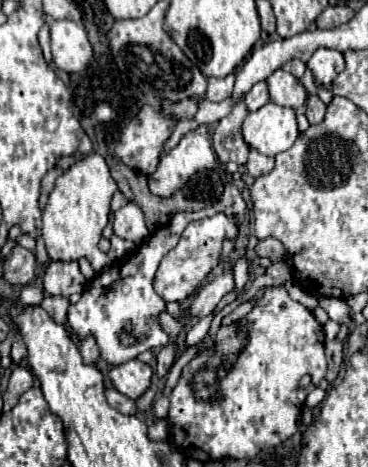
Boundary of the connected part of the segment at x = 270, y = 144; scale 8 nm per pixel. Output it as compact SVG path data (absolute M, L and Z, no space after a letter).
M266 103L254 113L248 113L242 125L244 141L264 155L278 155L288 151L298 133L296 115L290 107L280 107L276 103Z

